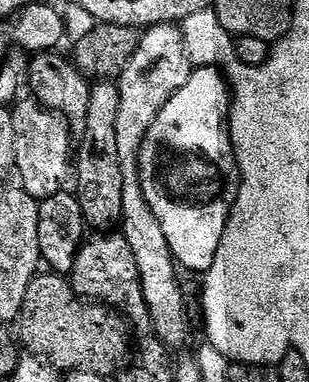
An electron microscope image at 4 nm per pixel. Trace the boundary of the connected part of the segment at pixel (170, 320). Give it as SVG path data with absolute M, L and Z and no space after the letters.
M177 24L167 26L150 26L141 34L139 44L135 48L135 56L131 56L131 64L123 68L117 82L119 88L119 117L115 120L115 137L118 138L119 164L123 168L123 216L119 223L120 233L124 234L127 244L131 244L131 252L135 252L135 264L139 268L139 276L143 284L145 309L147 317L153 321L152 333L165 343L166 347L181 346L189 338L189 310L185 307L185 294L181 291L179 267L173 257L171 248L167 244L167 232L159 225L155 212L151 212L151 204L147 204L147 196L143 196L143 184L139 176L139 156L141 145L151 128L155 124L155 116L163 112L167 100L179 92L187 84L187 80L194 72L194 64L187 56L185 35L182 27Z

